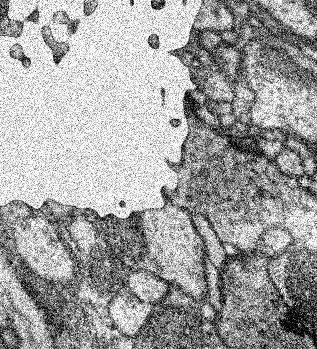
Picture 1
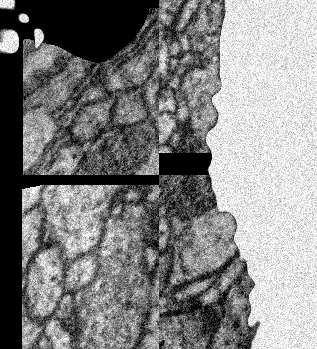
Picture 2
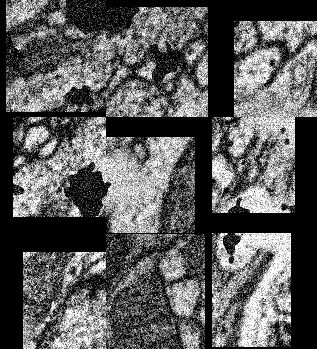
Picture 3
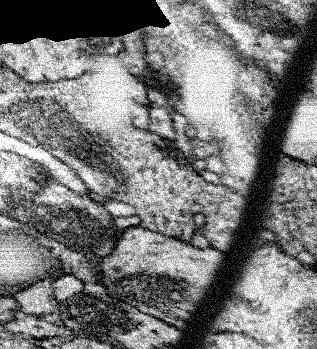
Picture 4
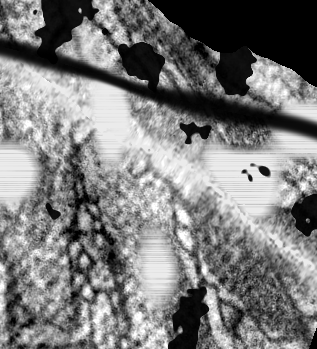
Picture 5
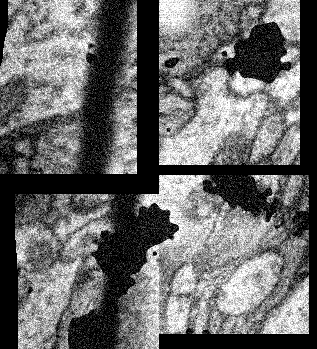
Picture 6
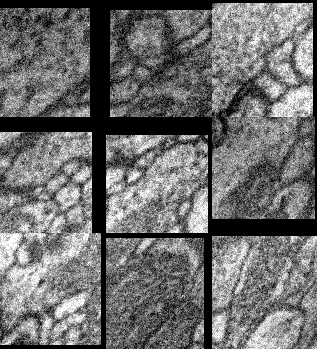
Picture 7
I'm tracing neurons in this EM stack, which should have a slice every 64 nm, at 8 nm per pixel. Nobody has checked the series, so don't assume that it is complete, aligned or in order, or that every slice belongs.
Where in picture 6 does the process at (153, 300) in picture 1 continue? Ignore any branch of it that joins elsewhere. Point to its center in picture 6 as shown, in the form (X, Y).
(184, 283)

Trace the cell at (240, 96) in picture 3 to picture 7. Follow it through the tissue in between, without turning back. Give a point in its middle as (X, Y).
(298, 104)

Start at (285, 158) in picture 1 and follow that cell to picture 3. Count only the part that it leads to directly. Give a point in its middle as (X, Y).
(38, 135)

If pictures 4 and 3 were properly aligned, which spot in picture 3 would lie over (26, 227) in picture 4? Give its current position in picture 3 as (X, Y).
(109, 295)

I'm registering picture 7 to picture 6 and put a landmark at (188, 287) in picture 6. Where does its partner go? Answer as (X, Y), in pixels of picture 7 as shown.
(218, 336)

